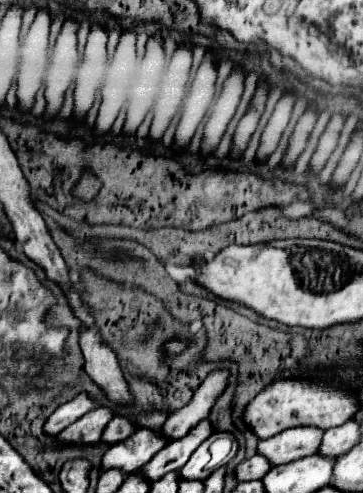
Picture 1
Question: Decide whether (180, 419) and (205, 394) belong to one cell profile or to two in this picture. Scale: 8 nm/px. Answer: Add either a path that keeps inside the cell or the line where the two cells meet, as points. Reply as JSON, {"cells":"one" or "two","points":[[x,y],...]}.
{"cells":"one","points":[[196,408]]}

